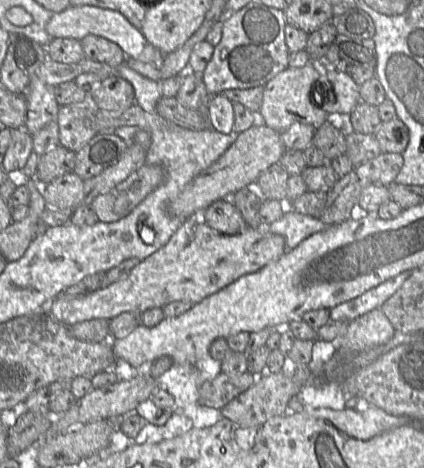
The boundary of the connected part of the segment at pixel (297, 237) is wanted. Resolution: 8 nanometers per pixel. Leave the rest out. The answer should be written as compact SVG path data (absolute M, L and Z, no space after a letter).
M287 209L277 221L269 224L267 230L282 235L288 250L296 248L305 239L328 228L319 218L303 215L295 210Z

